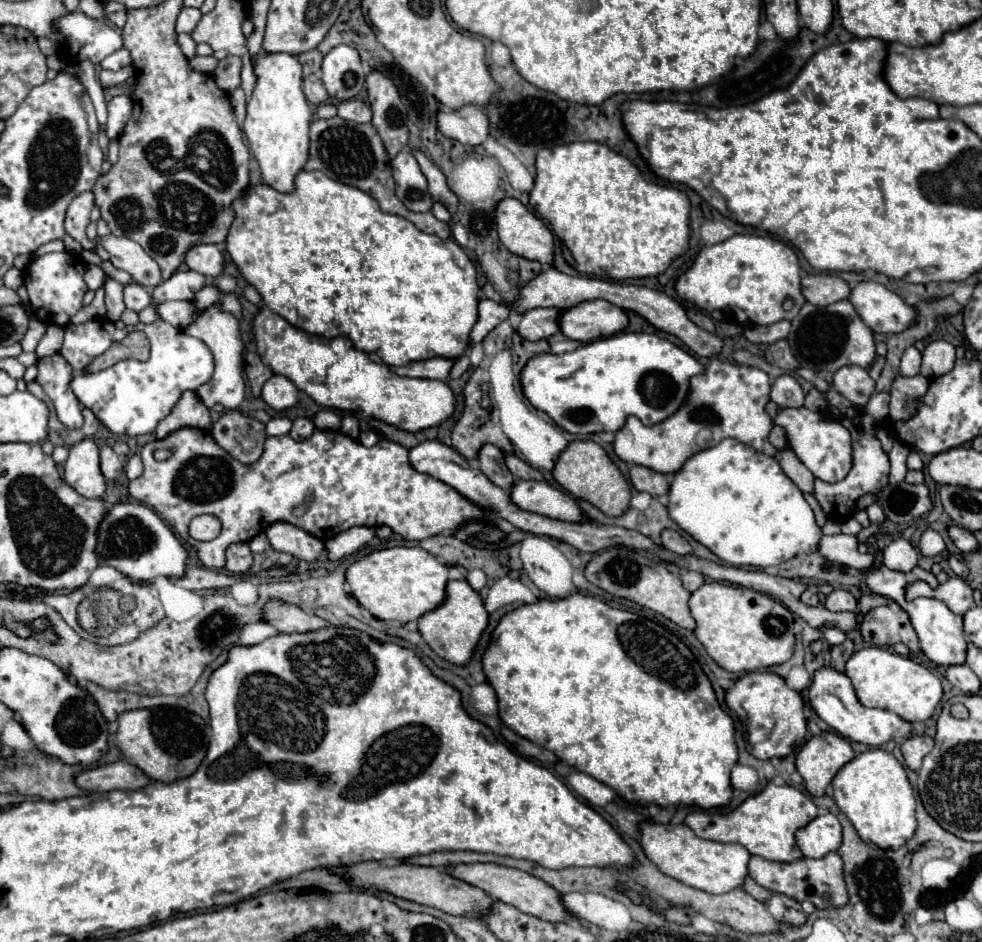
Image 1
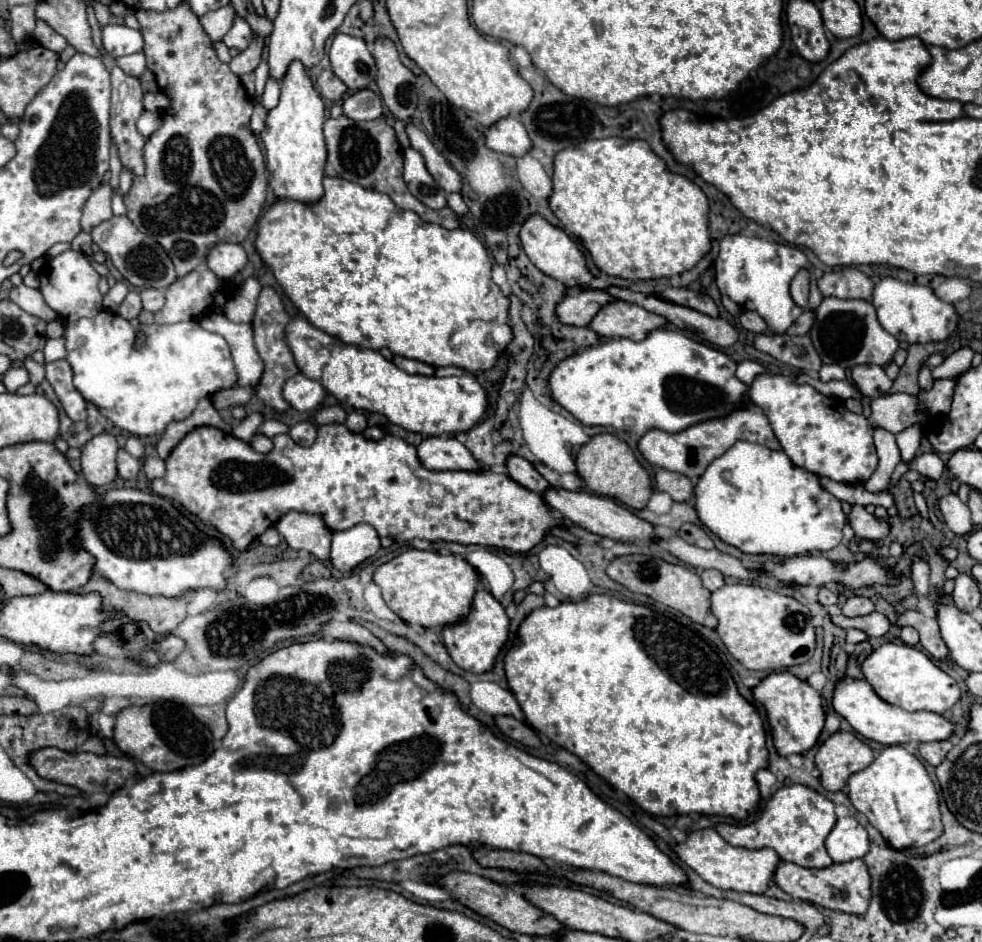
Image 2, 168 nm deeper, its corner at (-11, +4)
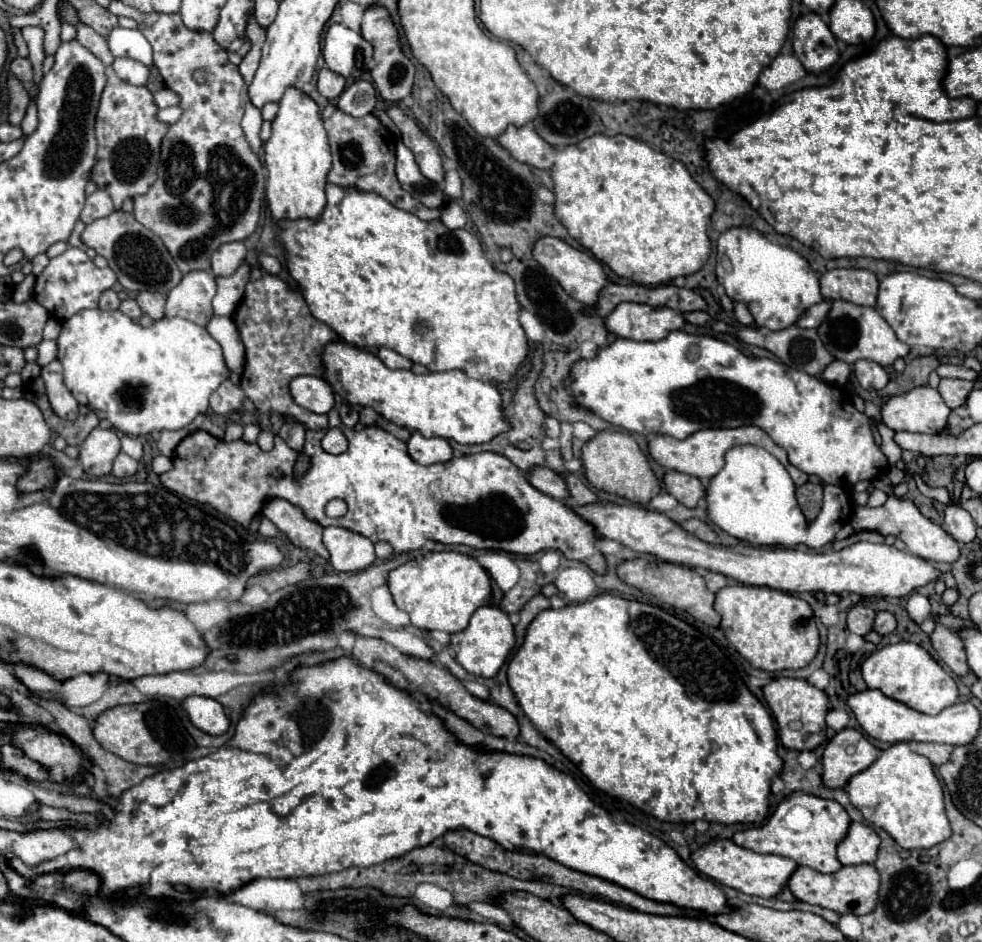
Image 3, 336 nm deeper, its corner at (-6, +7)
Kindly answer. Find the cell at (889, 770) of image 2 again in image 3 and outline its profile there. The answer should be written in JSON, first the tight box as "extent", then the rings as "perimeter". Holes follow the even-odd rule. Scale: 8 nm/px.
{"extent":[846,743,952,849],"perimeter":[[[894,743],[862,773],[854,775],[846,787],[850,803],[862,811],[864,819],[884,829],[904,849],[930,849],[952,837],[944,809],[942,785],[932,763],[914,753],[908,743]]]}

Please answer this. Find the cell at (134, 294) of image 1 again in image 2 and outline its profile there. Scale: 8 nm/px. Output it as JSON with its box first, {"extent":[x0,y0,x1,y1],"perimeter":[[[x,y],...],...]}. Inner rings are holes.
{"extent":[141,288,165,312],"perimeter":[[[145,288],[145,290],[141,290],[141,300],[143,300],[145,310],[157,312],[165,304],[165,292],[157,290],[157,288]]]}

